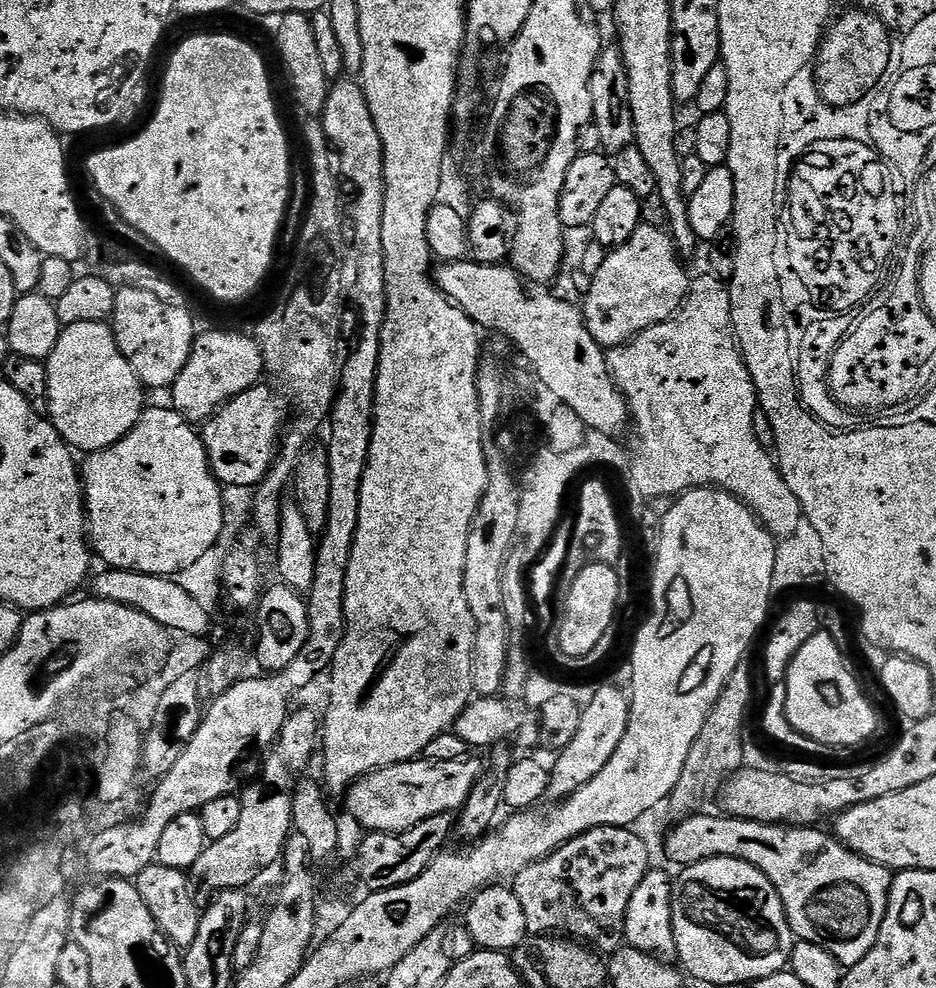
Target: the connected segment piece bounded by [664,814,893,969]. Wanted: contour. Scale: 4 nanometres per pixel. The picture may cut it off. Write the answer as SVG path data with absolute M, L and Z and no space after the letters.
M697 814L683 817L672 828L664 848L668 856L679 866L697 864L715 856L738 858L766 874L778 890L778 898L782 898L782 906L786 910L786 918L792 927L792 934L796 940L814 942L830 954L834 954L836 961L845 969L854 967L874 946L880 933L882 918L886 914L888 895L892 885L893 873L880 864L851 852L846 845L841 844L835 835L819 832L816 826L789 826L786 824L767 824L743 820L737 816L719 814L720 816L704 816Z

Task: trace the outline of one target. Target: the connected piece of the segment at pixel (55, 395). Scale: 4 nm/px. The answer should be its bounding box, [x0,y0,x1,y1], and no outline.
[46,322,146,454]

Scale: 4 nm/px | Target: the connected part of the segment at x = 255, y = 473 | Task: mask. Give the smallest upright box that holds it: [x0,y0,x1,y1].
[202,382,286,490]

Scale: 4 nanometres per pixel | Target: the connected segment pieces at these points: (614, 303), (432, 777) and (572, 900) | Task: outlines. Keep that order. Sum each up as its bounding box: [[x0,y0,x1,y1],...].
[[582,222,690,350],[348,758,486,832],[510,828,649,954]]

